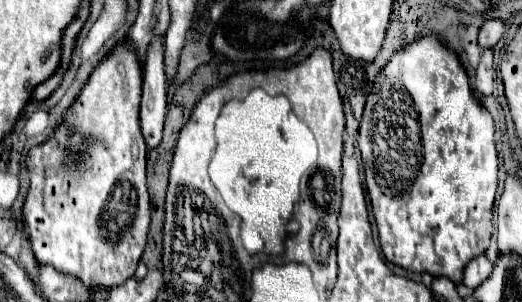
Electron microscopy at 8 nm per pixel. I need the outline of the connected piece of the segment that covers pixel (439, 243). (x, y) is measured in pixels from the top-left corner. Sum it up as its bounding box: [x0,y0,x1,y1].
[358,36,498,284]

